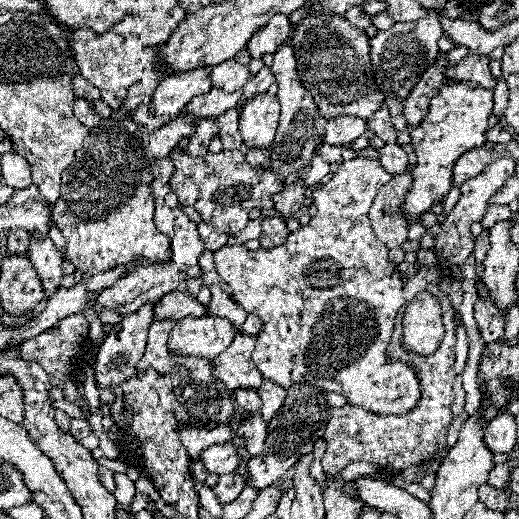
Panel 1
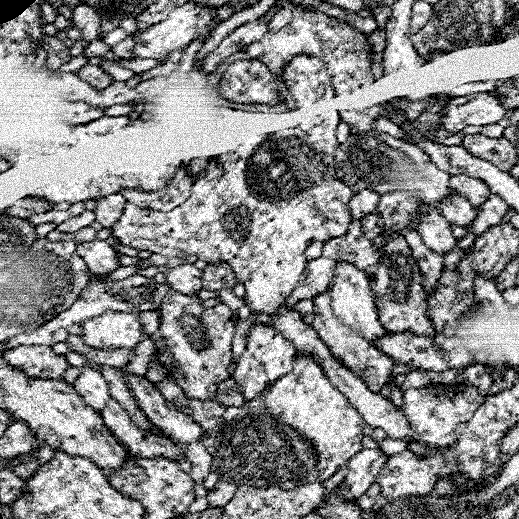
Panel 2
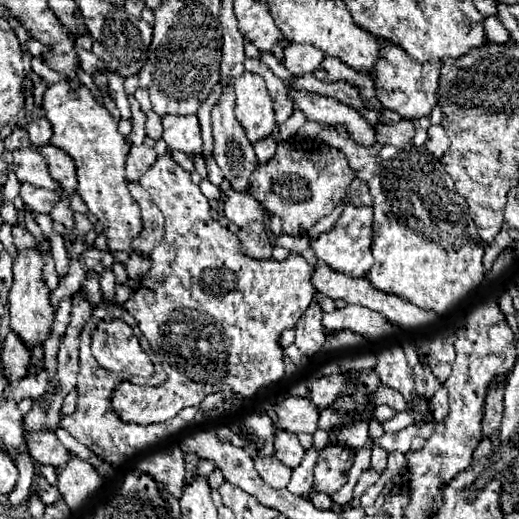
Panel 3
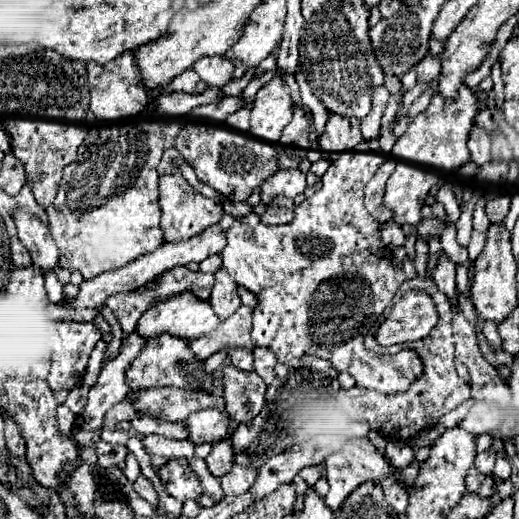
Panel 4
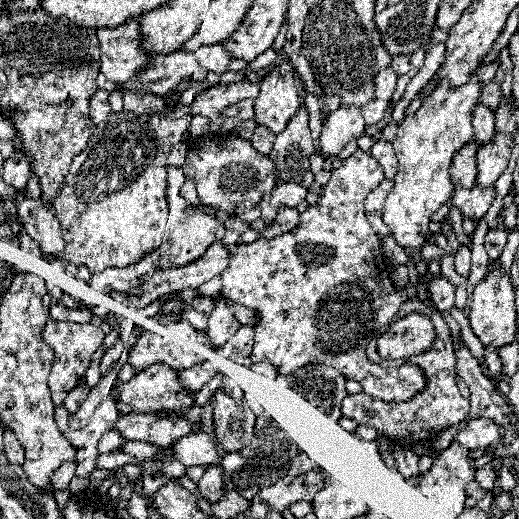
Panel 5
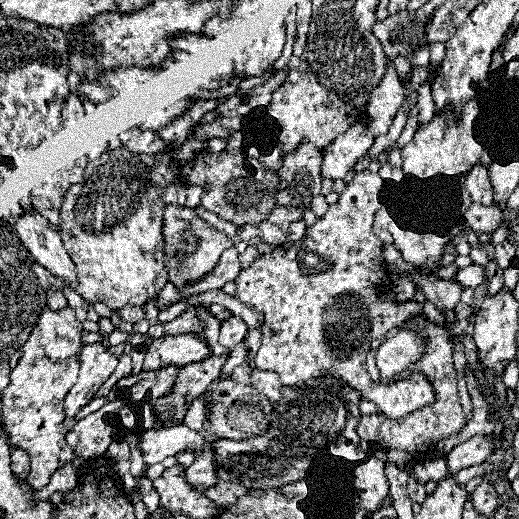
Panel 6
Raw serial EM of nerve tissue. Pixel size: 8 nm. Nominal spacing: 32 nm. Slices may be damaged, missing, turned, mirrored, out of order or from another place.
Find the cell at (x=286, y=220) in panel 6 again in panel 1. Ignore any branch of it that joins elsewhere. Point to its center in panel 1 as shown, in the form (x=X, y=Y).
(x=291, y=199)

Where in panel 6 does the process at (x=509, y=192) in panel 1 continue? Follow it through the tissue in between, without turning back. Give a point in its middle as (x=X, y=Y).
(x=487, y=220)

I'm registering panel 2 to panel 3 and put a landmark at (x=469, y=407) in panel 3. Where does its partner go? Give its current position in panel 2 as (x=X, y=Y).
(x=517, y=407)

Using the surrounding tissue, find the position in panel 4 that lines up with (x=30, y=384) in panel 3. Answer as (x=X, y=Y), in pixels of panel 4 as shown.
(x=498, y=354)

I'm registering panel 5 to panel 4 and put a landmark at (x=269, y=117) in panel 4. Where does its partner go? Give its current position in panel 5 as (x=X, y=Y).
(x=272, y=106)

